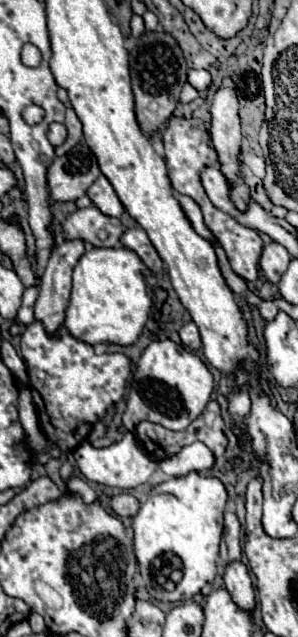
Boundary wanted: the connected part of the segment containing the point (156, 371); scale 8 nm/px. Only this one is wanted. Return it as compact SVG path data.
M171 339L153 341L141 353L133 381L127 383L127 409L123 413L123 425L133 431L139 421L153 421L175 431L187 429L209 403L211 391L213 375L195 353L181 349Z

